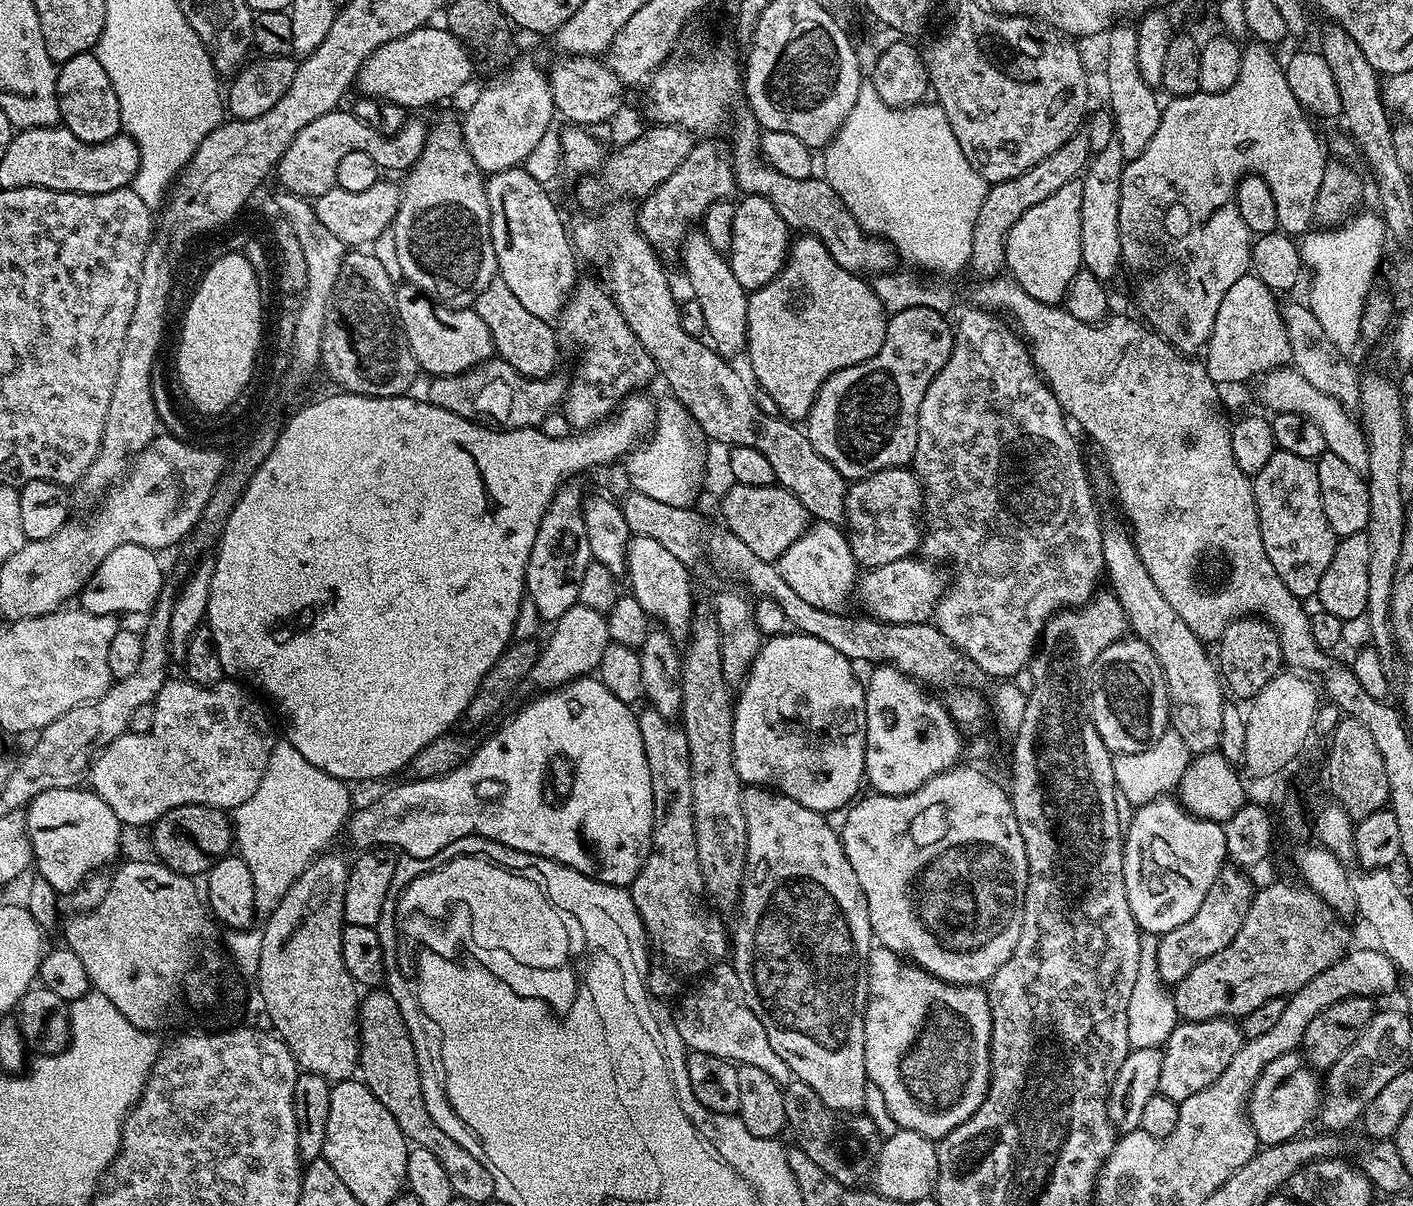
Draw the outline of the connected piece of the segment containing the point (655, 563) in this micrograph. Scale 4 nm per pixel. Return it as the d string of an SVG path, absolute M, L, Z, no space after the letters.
M632 536L628 541L626 558L624 559L626 569L626 581L630 587L630 595L638 598L642 610L659 627L665 628L677 642L688 639L688 631L692 629L692 576L689 565L682 563L670 550L664 549L654 538L642 538Z

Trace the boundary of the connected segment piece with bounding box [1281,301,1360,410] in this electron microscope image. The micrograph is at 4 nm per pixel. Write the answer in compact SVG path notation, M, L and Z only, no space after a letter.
M1292 302L1281 307L1283 322L1287 328L1288 347L1291 363L1312 386L1330 394L1344 408L1354 410L1360 402L1359 373L1347 362L1347 355L1335 346L1334 342L1323 332L1318 318L1305 303Z

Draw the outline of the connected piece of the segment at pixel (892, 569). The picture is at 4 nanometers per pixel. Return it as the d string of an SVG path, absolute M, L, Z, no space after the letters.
M912 556L886 566L869 568L859 577L858 600L864 603L863 611L882 624L923 624L933 619L936 604L946 591L946 579L937 565L927 558L916 560Z

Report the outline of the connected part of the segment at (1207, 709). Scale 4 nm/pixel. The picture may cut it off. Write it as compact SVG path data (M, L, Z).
M1125 524L1108 526L1103 532L1103 560L1105 575L1109 579L1111 591L1119 600L1123 612L1128 619L1129 627L1140 639L1154 650L1155 657L1158 658L1159 665L1162 666L1164 681L1167 686L1169 723L1171 729L1181 734L1189 753L1199 754L1213 751L1220 743L1222 728L1222 710L1224 709L1226 698L1224 695L1224 684L1219 674L1217 663L1208 656L1205 643L1197 638L1197 635L1190 630L1186 622L1179 617L1178 612L1162 597L1158 586L1154 585L1154 580L1150 578L1146 566L1142 565L1142 560L1137 554L1136 544L1133 542L1132 533Z

